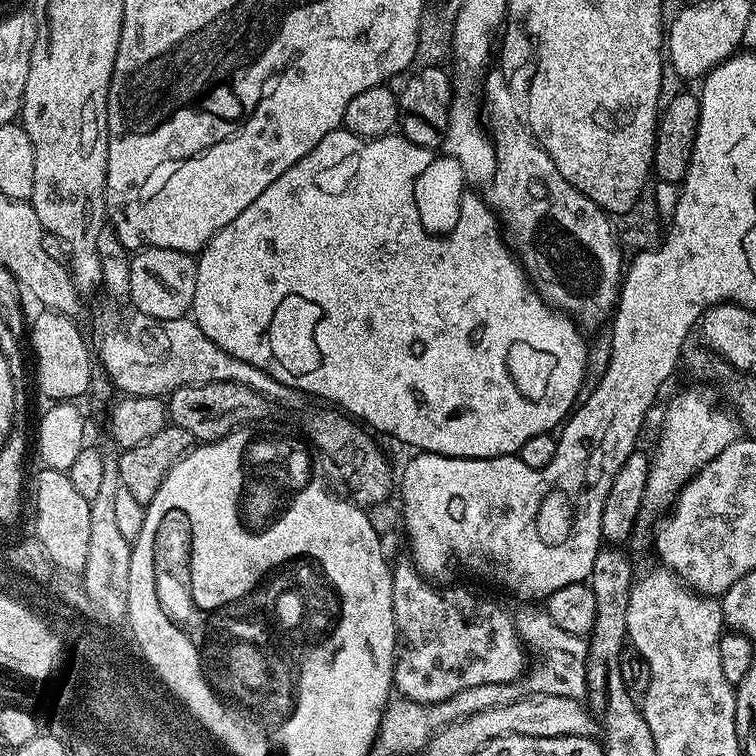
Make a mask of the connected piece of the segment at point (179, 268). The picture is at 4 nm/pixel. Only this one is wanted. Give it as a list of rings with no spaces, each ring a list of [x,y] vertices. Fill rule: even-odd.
[[[169,248],[139,249],[130,260],[130,290],[127,299],[132,299],[132,308],[159,320],[185,318],[192,311],[194,282],[196,281],[195,255]]]

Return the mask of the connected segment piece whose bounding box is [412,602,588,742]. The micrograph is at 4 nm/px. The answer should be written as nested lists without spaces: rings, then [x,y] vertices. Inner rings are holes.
[[[526,602],[519,605],[516,610],[517,632],[520,640],[523,641],[525,647],[528,647],[536,655],[540,656],[540,665],[537,666],[534,673],[531,672],[523,679],[522,684],[519,681],[506,683],[484,683],[482,686],[471,687],[468,690],[460,691],[442,703],[414,703],[412,708],[424,708],[424,712],[420,712],[420,720],[428,720],[428,732],[424,732],[424,739],[430,741],[432,735],[443,727],[453,722],[463,720],[469,715],[494,707],[502,707],[512,704],[521,699],[523,691],[521,686],[524,684],[524,692],[528,694],[546,694],[552,696],[560,696],[574,700],[583,699],[588,692],[586,682],[586,664],[588,662],[588,640],[585,637],[570,634],[569,631],[562,630],[560,626],[555,625],[554,620],[550,618],[548,612],[540,606]]]

